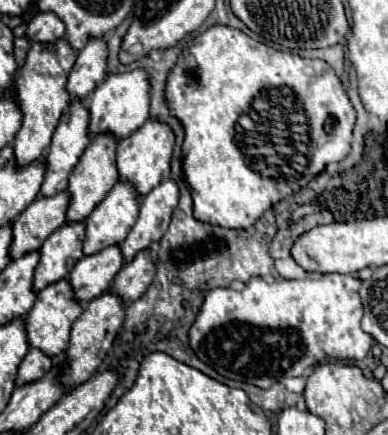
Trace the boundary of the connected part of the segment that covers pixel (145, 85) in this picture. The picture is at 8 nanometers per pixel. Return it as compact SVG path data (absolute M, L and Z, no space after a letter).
M143 68L125 74L111 74L97 86L93 98L89 98L89 136L113 134L117 140L129 138L149 120L149 76Z

